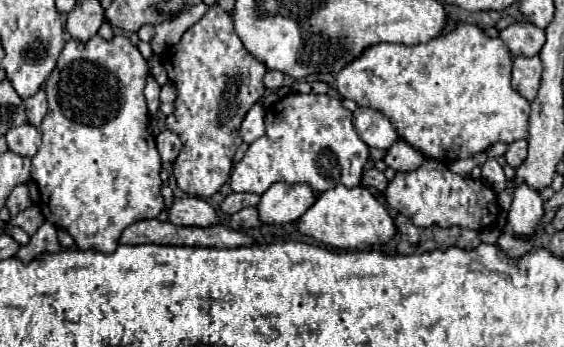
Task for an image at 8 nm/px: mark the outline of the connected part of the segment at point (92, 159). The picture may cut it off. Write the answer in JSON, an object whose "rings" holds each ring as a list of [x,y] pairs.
{"rings":[[[95,35],[89,39],[89,45],[69,39],[57,67],[45,81],[49,111],[39,125],[43,145],[31,161],[31,179],[39,185],[41,197],[37,205],[45,221],[69,231],[79,249],[113,253],[125,227],[143,219],[155,219],[165,209],[159,177],[161,157],[155,147],[155,137],[149,133],[149,115],[143,95],[147,73],[147,61],[127,37],[117,35],[113,41],[105,41]]]}

